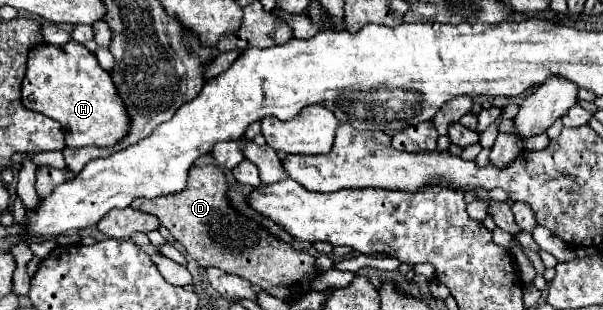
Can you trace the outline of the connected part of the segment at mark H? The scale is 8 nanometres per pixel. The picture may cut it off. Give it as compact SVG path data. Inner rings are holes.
M74 40L64 46L42 44L30 52L22 82L22 104L58 120L66 146L114 146L130 130L130 116L112 76L86 46Z

